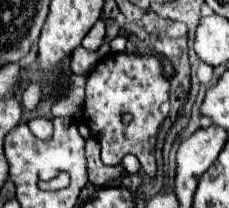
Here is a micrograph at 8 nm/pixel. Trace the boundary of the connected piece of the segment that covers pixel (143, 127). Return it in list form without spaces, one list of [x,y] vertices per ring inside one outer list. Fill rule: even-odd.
[[[108,55],[104,57],[96,69],[90,73],[86,83],[86,101],[84,101],[84,117],[92,131],[92,137],[98,139],[102,147],[102,161],[106,165],[118,165],[124,155],[132,153],[140,159],[146,175],[154,177],[156,159],[148,155],[148,147],[156,145],[156,133],[164,115],[160,113],[160,105],[168,101],[168,81],[162,75],[162,65],[156,57],[140,57],[140,55]],[[130,113],[132,121],[122,125],[120,115]]]

